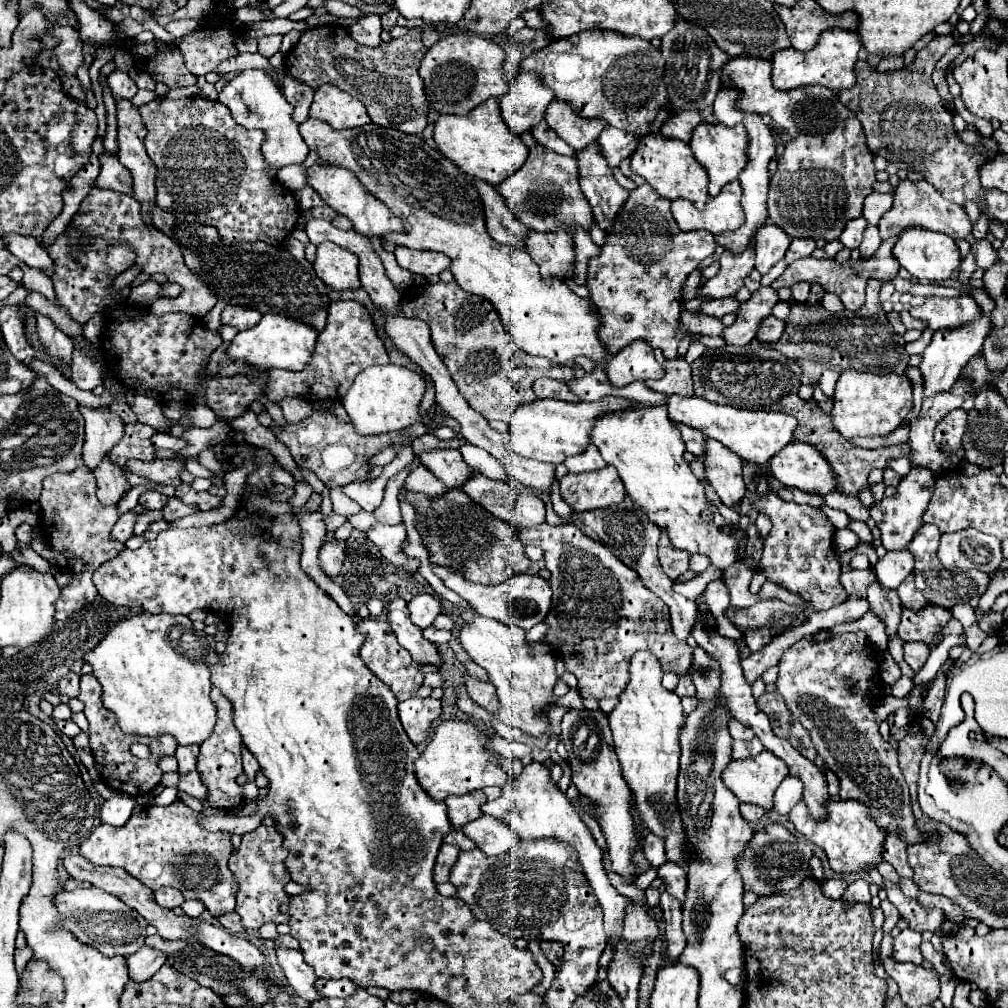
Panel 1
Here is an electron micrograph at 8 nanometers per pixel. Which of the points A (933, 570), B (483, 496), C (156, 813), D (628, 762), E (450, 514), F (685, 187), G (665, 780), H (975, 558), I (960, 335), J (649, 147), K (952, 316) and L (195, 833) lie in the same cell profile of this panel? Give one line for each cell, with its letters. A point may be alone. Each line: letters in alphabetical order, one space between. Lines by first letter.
A
B
C L
D G
E
F J
H
I
K

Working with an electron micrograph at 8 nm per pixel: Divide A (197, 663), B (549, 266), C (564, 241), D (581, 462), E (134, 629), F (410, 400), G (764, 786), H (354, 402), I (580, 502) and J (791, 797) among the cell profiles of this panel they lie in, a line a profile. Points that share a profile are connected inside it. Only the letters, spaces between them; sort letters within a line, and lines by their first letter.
A E
B C
D
F H
G
I
J

